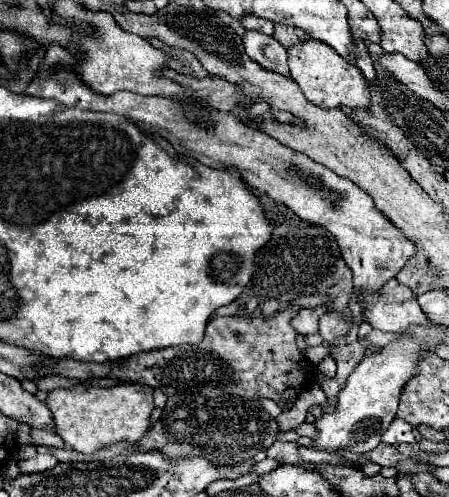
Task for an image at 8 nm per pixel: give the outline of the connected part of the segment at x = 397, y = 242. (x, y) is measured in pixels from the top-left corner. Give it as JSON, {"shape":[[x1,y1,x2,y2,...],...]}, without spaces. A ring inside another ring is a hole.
{"shape":[[51,42,43,64,39,68,41,76,33,78,27,86,25,94,39,96,39,98,53,98,67,106,79,106,83,110,99,110,99,112,115,112,121,116,127,116,137,122,137,126,145,132,157,132,161,134,179,154,191,156,199,160,205,166,211,168,227,168,235,166,241,174,241,178,247,182,249,188,265,192,275,202,285,204,291,208,301,220,311,224,325,226,335,238,341,248,345,264,353,272,353,292,349,298,349,310,353,316,353,326,349,334,345,336,345,342,353,344,357,340,357,330,365,322,363,304,359,302,359,294,375,294,381,290,383,282,397,276,401,266,405,264,411,254,415,254,415,248,411,242,373,206,373,200,369,194,365,194,359,186,355,186,351,180,345,180,337,174,333,174,329,168,313,162,309,156,279,144,275,138,267,136,265,132,245,126,235,114,231,112,219,112,219,110,203,110,213,120,213,130,197,128,183,112,181,104,175,100,167,100,161,96,141,96,133,92,115,92,111,96,99,96,93,90,89,90,73,70,57,70,55,64,63,62,63,66,75,66,75,60,67,48,63,48,59,42]]}

